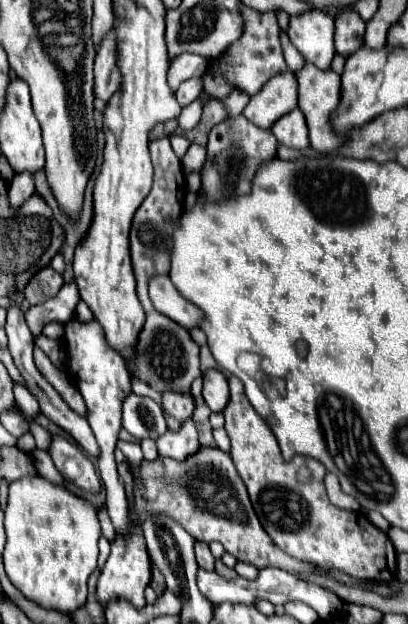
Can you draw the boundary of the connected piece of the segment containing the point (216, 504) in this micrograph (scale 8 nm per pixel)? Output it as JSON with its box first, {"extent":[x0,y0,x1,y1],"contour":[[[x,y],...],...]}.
{"extent":[134,449,316,573],"contour":[[[200,449],[198,453],[190,455],[186,461],[176,463],[174,459],[156,459],[152,463],[142,461],[140,477],[144,487],[138,489],[134,485],[134,501],[138,523],[142,525],[146,517],[154,513],[166,513],[176,519],[194,539],[210,543],[220,541],[226,553],[234,555],[238,561],[252,563],[254,567],[280,567],[288,571],[302,571],[314,573],[316,569],[304,561],[298,561],[278,547],[274,547],[272,539],[262,529],[252,503],[246,493],[246,485],[242,483],[232,459],[228,453],[220,449]]]}

